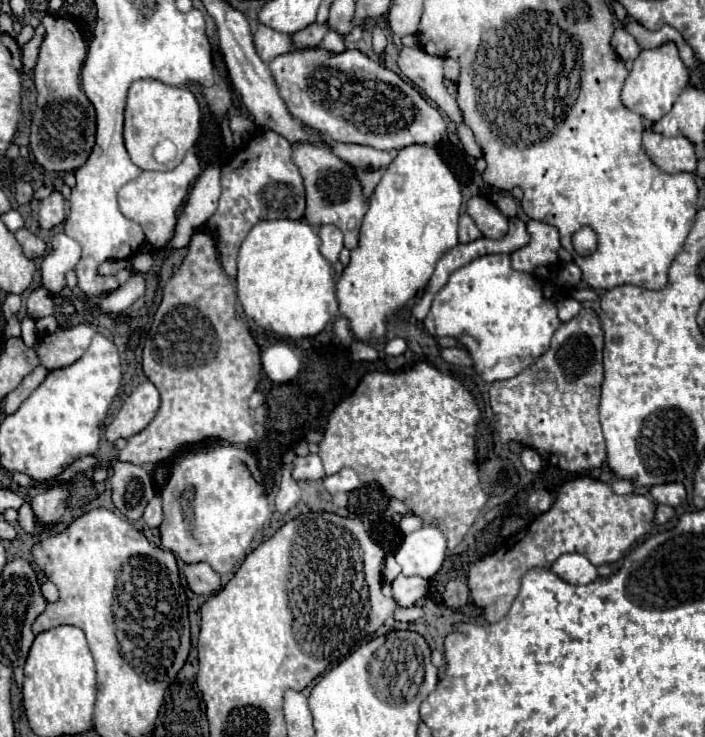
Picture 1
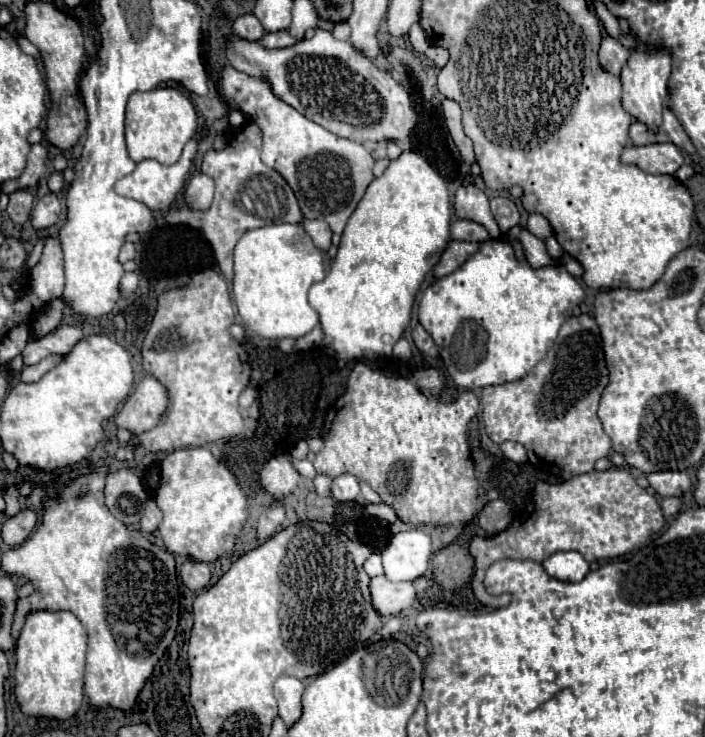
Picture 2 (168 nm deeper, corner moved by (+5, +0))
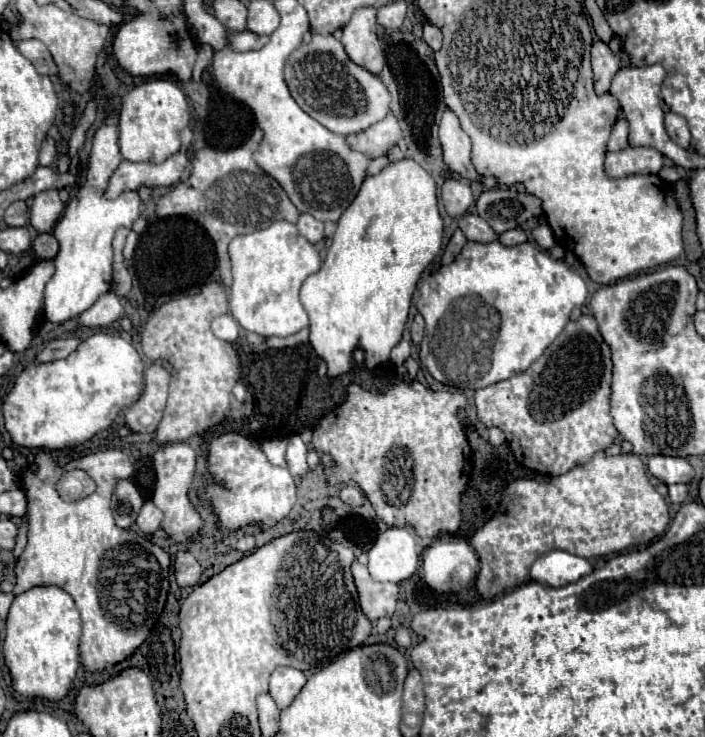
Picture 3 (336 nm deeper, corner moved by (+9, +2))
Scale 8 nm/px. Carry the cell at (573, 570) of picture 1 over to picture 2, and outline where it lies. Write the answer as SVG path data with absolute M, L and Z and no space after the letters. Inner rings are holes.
M576 551L554 553L542 565L544 565L544 569L546 569L546 573L550 577L560 579L560 581L572 581L572 583L582 581L590 571L584 557L580 553L576 553Z

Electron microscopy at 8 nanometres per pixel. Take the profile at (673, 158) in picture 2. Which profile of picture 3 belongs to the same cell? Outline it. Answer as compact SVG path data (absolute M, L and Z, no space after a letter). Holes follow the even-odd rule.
M626 147L616 153L608 153L604 167L606 175L618 179L626 175L650 175L658 173L664 163L664 155L652 147Z

